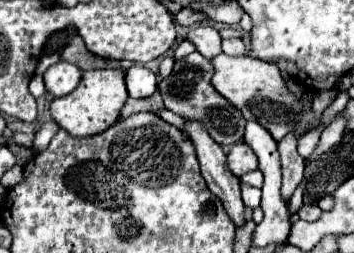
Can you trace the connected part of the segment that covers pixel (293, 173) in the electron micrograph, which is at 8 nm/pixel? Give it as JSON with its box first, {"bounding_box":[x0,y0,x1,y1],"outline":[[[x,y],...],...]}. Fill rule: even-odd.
{"bounding_box":[278,133,304,203],"outline":[[[288,133],[278,143],[278,151],[282,159],[282,199],[288,203],[304,177],[304,159],[296,151],[296,135]]]}

